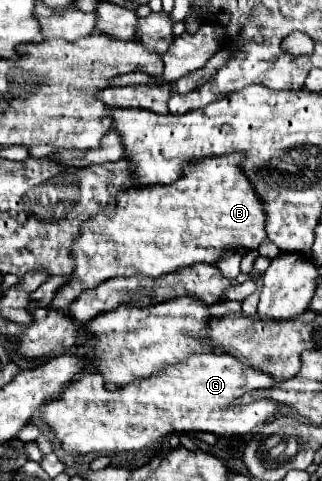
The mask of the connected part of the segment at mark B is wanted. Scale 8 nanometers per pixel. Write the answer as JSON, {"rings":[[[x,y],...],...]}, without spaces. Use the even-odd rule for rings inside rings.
{"rings":[[[226,153],[220,157],[204,157],[200,161],[190,161],[178,181],[170,185],[152,185],[152,187],[132,187],[116,195],[116,213],[96,213],[80,225],[80,233],[74,237],[70,247],[70,255],[74,259],[74,271],[70,273],[70,281],[64,283],[54,299],[50,301],[50,309],[68,309],[68,305],[86,290],[98,287],[106,279],[118,275],[148,275],[162,277],[166,273],[174,273],[176,269],[194,265],[194,263],[218,263],[224,255],[234,253],[234,247],[244,245],[248,249],[256,249],[260,241],[266,239],[266,217],[262,211],[262,203],[252,191],[248,177],[240,171],[240,161],[244,157],[240,153]]]}

